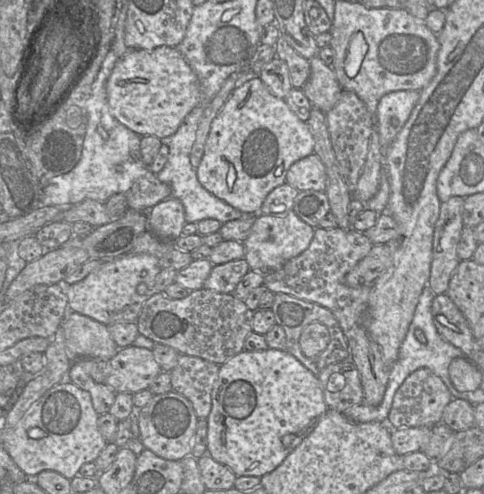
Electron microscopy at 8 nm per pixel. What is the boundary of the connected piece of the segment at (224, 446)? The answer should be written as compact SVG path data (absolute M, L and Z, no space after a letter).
M267 348L263 351L246 351L243 350L233 356L225 363L220 365L218 377L214 383L212 393L212 407L207 417L208 434L207 434L207 453L217 462L227 466L237 477L238 476L255 476L262 477L275 470L285 458L317 427L319 422L328 411L328 406L324 400L324 393L319 379L300 361L286 350Z

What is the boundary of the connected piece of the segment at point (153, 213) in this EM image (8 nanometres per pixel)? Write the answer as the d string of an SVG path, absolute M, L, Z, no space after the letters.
M169 197L157 203L147 212L148 229L158 238L175 241L182 236L186 224L183 203Z

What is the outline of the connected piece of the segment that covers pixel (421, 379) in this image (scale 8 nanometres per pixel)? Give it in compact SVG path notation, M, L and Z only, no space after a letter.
M420 368L397 389L386 423L391 429L433 427L442 422L443 411L452 399L452 394L439 376L429 368Z

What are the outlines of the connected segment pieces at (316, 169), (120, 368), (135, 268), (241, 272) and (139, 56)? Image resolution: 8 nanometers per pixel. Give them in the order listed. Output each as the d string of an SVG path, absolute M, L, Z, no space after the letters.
M313 152L290 166L286 174L286 183L299 191L326 191L327 174L325 166L318 155Z
M133 345L119 348L109 362L110 373L105 384L117 393L134 394L148 389L162 371L152 350Z
M133 253L121 255L113 260L103 261L91 271L83 280L68 284L64 280L57 283L68 299L68 310L88 316L106 326L116 322L137 322L144 303L155 293L155 279L161 271L159 258L147 253Z
M245 258L213 265L204 283L204 288L219 293L232 293L239 281L249 270L250 267Z
M176 47L129 50L114 66L106 84L114 118L140 136L166 139L201 102L199 79Z

